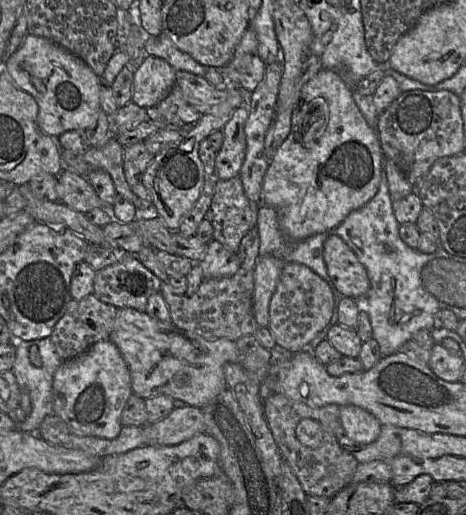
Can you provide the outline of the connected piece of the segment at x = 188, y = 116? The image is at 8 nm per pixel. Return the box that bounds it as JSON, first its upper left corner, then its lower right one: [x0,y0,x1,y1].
[157,86,203,125]

